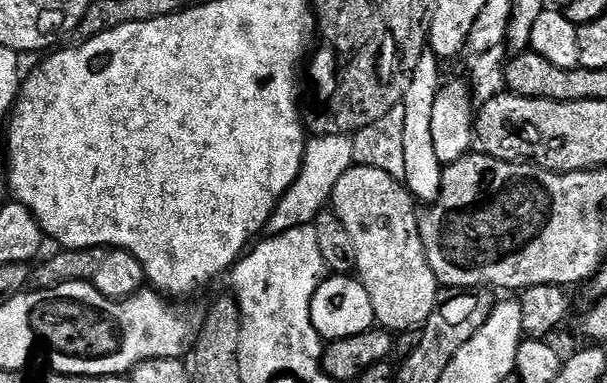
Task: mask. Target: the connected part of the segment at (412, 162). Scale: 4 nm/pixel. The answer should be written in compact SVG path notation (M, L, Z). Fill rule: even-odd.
M425 52L417 64L417 72L413 72L409 92L405 92L401 103L405 108L405 176L402 181L419 204L430 204L439 199L445 169L444 163L437 160L437 151L433 148L433 104L441 89L439 66L440 59Z

